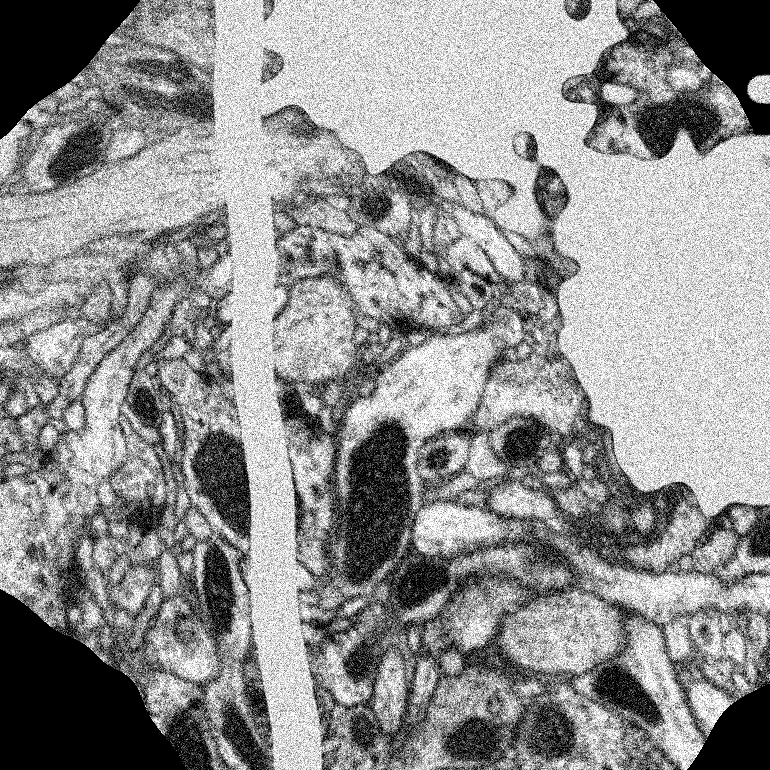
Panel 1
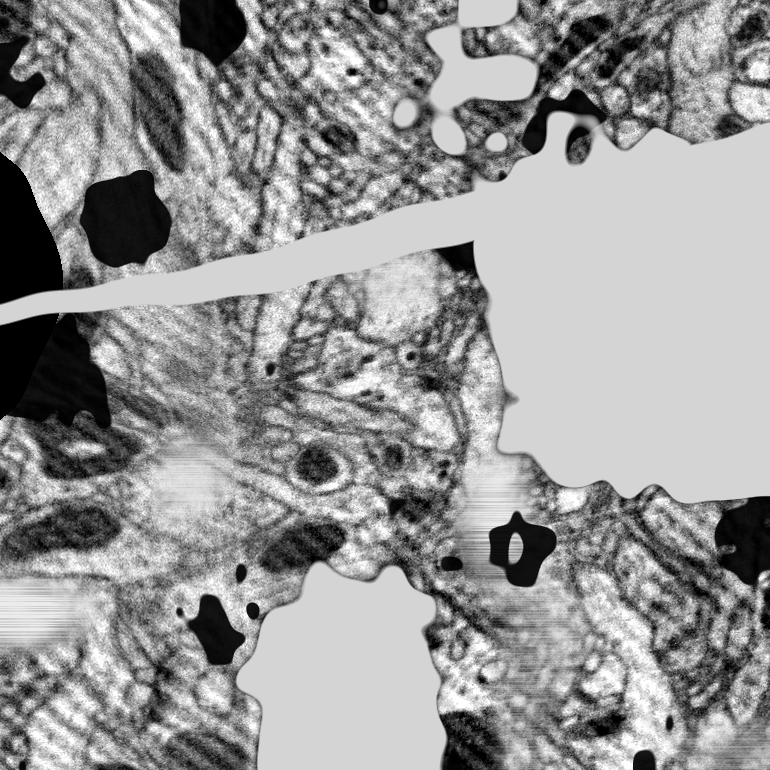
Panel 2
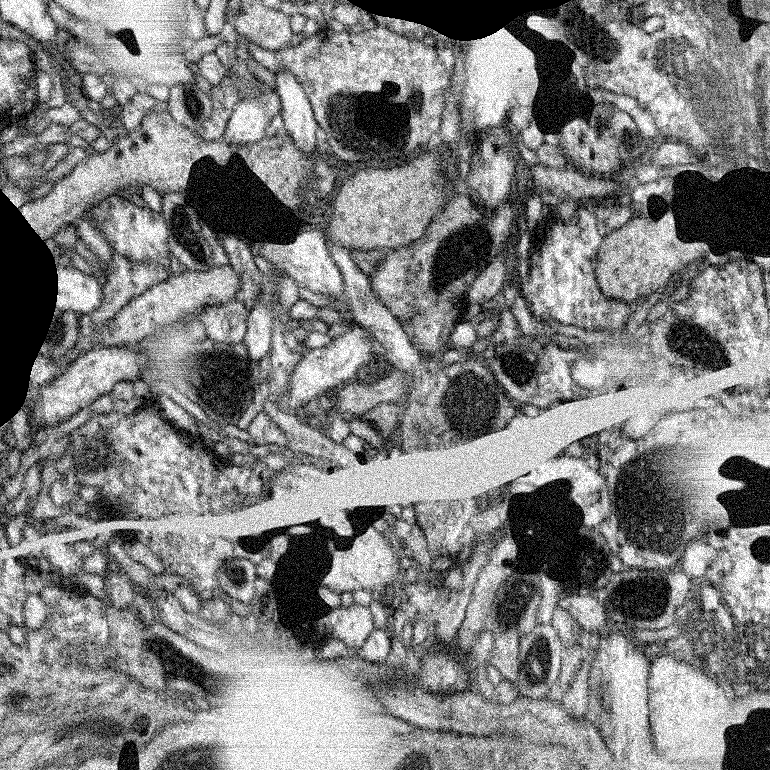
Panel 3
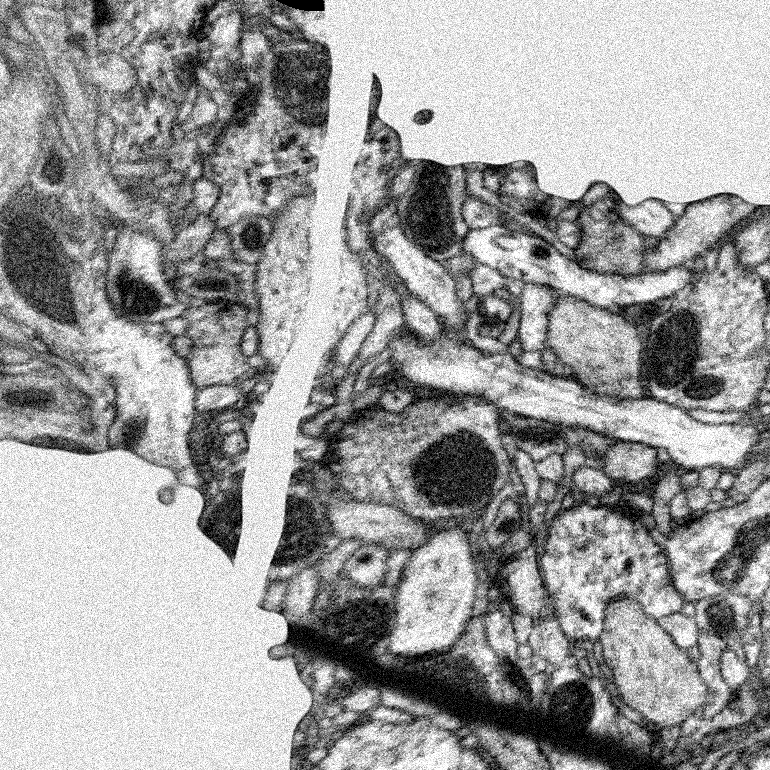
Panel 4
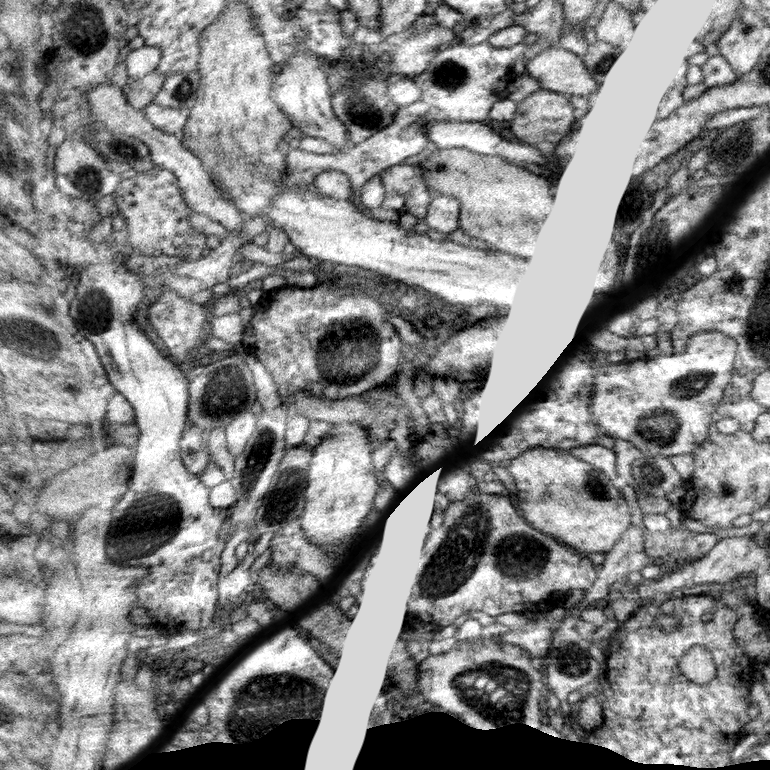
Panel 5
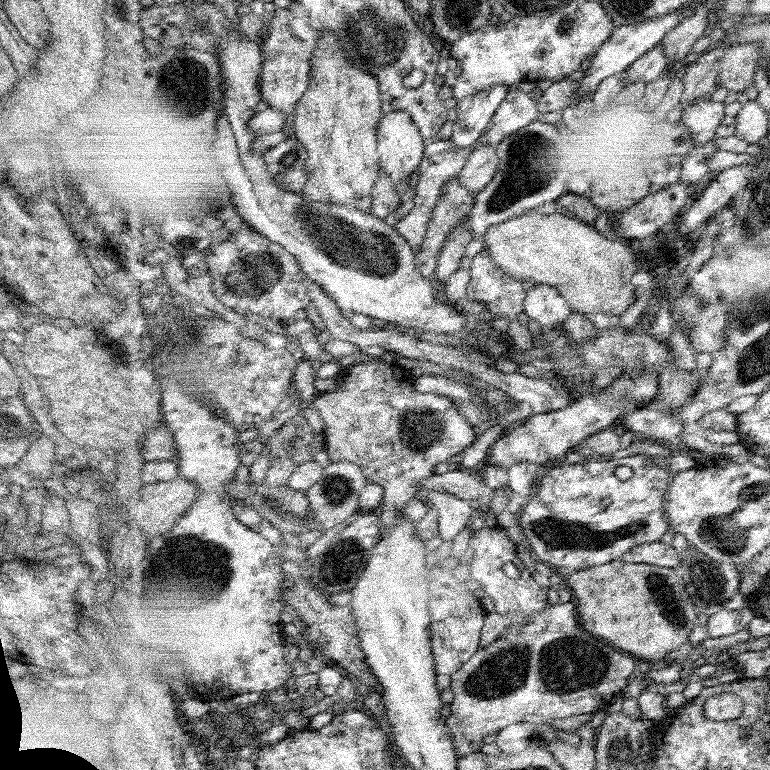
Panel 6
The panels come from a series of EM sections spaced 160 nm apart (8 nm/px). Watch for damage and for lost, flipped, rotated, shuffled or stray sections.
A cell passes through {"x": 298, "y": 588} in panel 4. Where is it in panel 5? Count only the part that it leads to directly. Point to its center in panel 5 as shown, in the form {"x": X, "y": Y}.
{"x": 239, "y": 435}

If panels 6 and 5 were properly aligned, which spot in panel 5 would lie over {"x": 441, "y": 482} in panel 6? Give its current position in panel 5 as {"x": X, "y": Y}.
{"x": 373, "y": 413}

